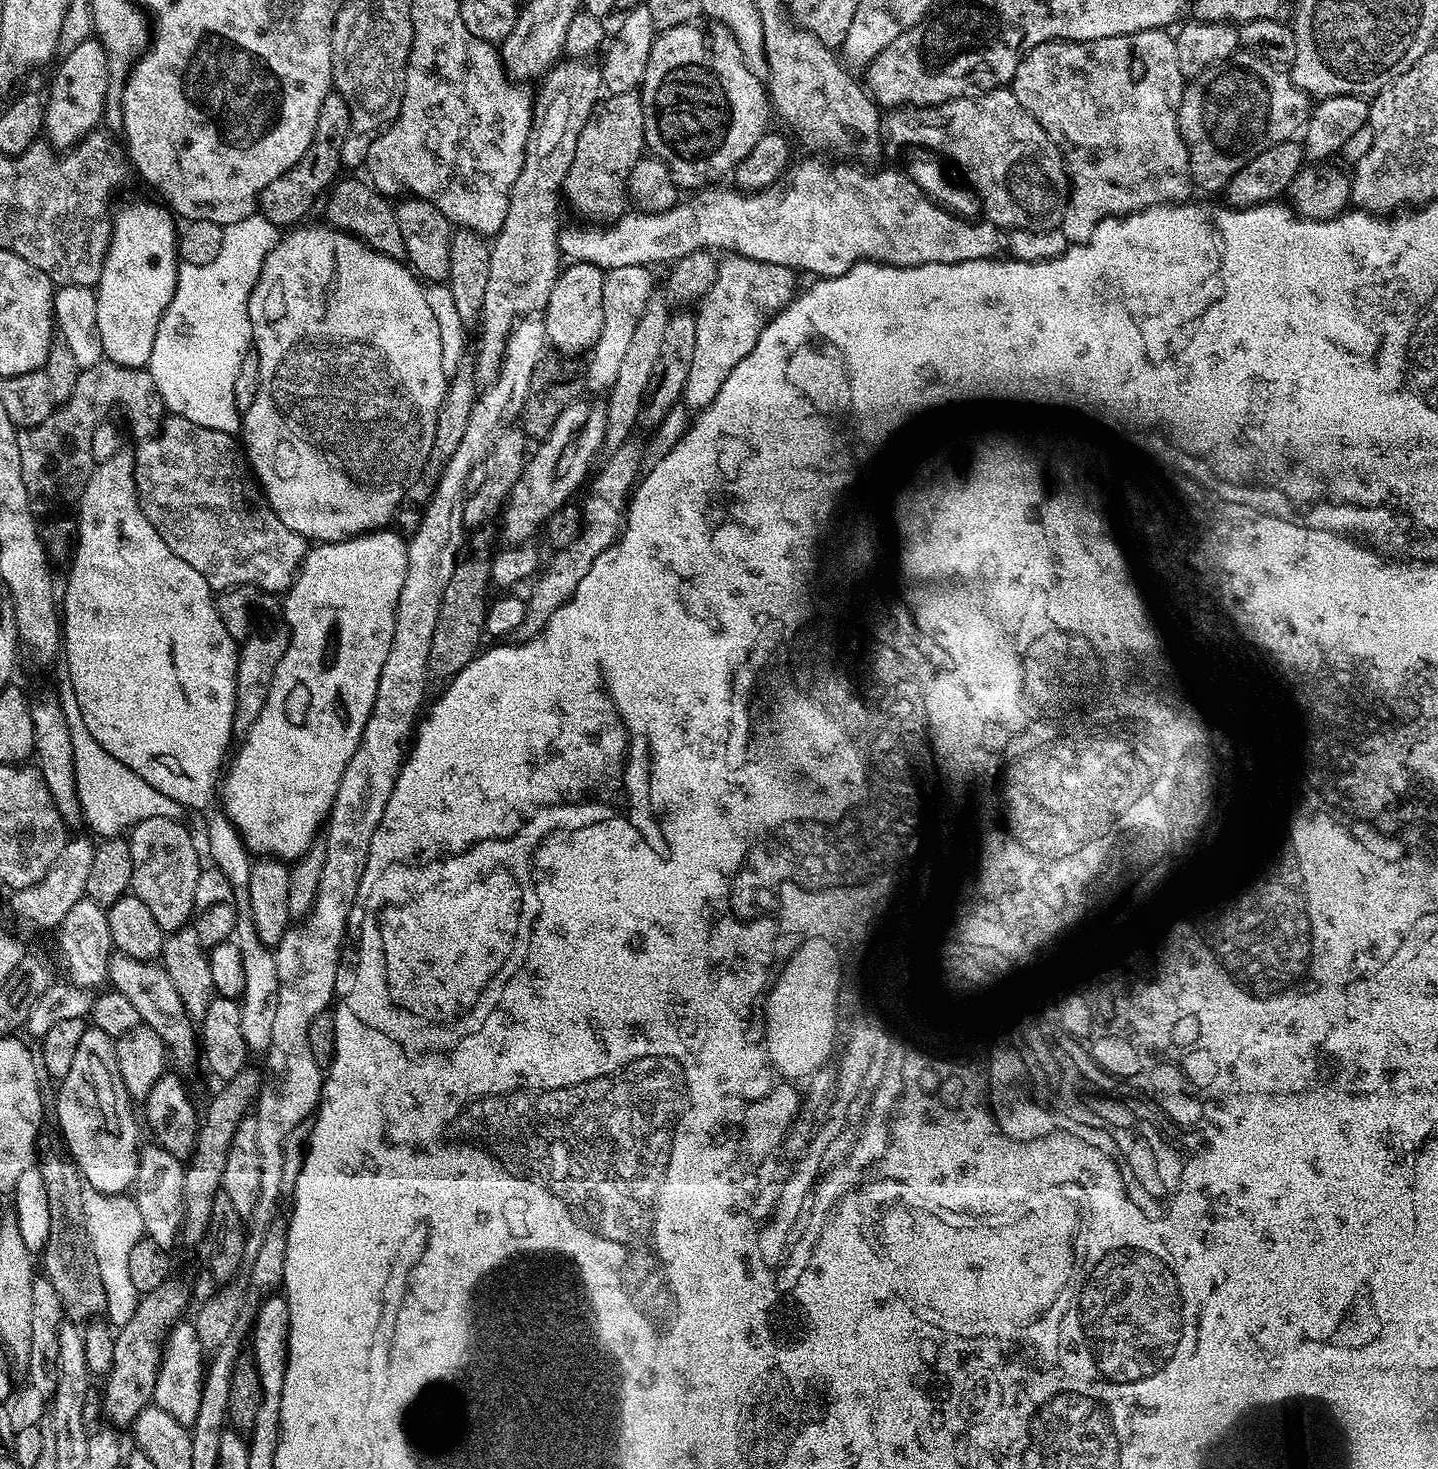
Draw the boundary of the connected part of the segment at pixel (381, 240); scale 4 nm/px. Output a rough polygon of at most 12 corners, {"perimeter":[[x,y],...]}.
{"perimeter":[[337,179],[333,228],[405,259],[395,207],[367,179]]}

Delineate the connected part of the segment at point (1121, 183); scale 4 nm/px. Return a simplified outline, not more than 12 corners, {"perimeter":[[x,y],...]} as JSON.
{"perimeter":[[1171,31],[1045,39],[1011,82],[1084,244],[1194,192]]}

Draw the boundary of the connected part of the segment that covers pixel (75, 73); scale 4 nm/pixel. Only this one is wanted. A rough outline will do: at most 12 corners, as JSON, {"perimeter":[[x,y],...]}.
{"perimeter":[[89,38],[63,53],[43,135],[73,148],[101,123],[108,54]]}

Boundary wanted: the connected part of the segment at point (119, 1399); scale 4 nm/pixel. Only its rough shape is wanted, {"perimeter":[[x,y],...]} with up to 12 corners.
{"perimeter":[[169,1278],[115,1333],[104,1410],[129,1427],[153,1401],[163,1342],[190,1305]]}

